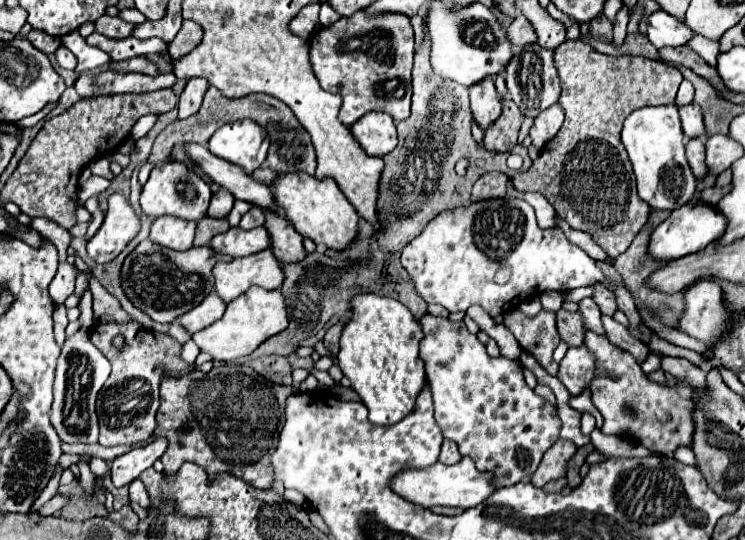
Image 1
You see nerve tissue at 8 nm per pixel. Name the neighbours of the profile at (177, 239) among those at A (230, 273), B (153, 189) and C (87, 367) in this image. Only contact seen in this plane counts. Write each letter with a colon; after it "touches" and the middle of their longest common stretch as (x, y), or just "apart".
A: apart
B: touches (176, 216)
C: apart

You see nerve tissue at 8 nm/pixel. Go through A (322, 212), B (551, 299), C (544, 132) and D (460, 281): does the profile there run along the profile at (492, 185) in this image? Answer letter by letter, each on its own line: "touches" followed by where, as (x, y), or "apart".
A: apart
B: apart
C: apart
D: touches (488, 199)

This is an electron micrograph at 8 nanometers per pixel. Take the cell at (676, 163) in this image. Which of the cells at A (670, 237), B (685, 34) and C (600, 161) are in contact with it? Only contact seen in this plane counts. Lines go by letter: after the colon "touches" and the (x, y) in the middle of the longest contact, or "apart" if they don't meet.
A: touches (680, 207)
B: apart
C: touches (627, 152)

